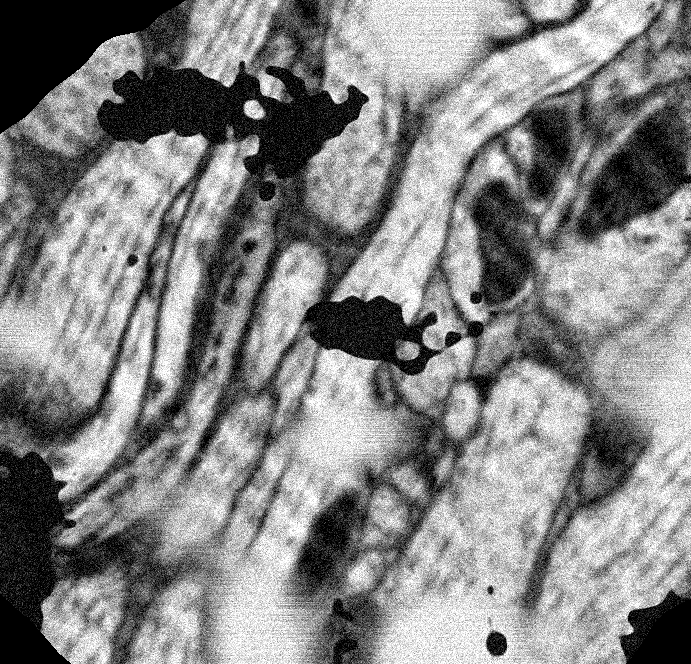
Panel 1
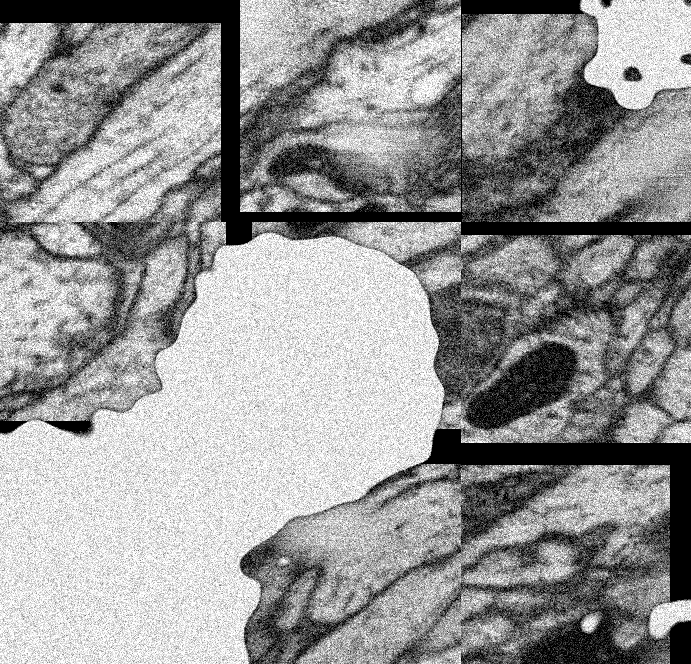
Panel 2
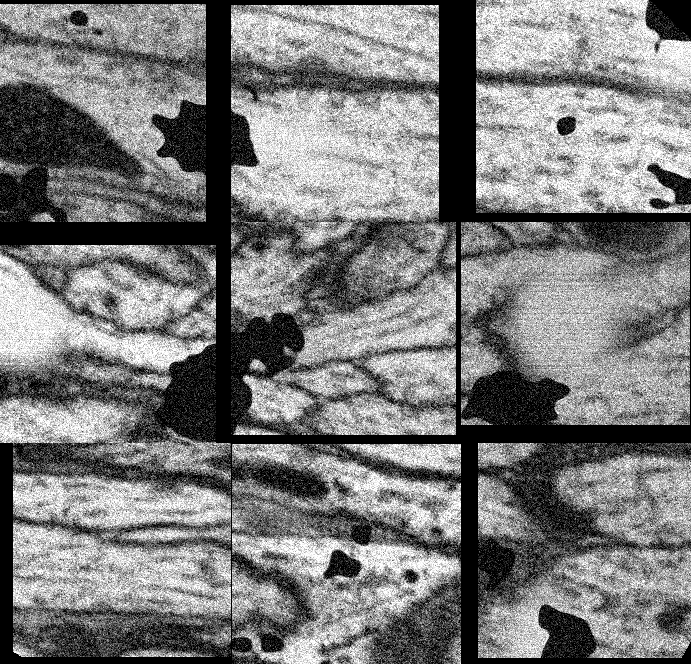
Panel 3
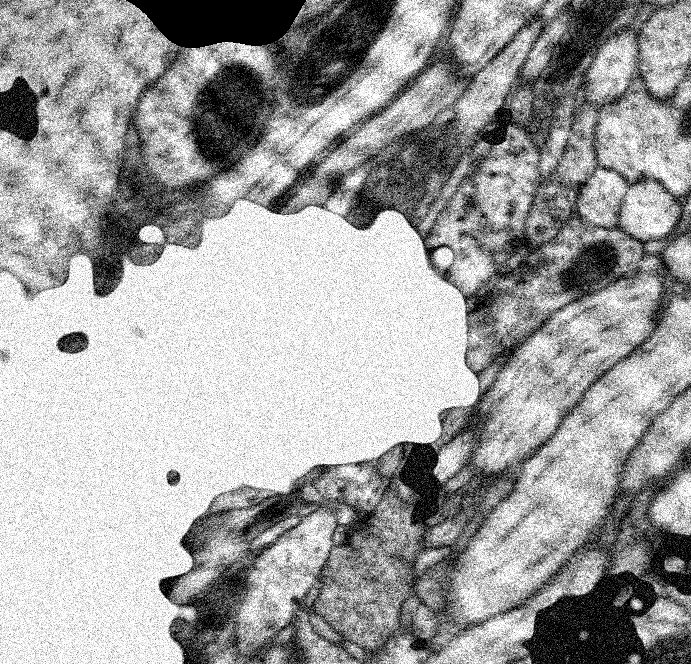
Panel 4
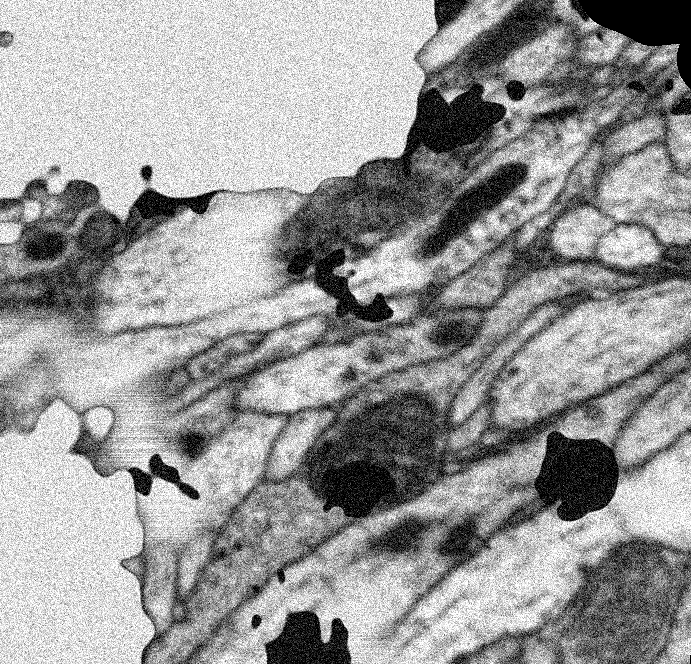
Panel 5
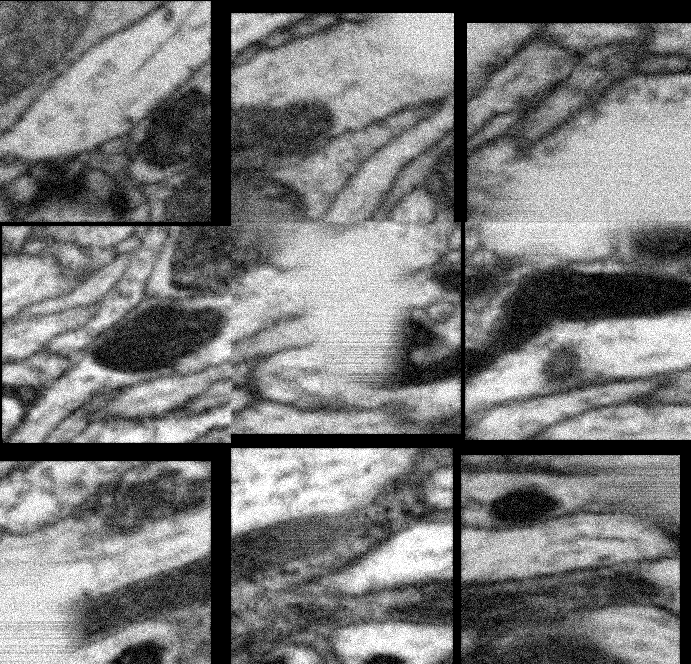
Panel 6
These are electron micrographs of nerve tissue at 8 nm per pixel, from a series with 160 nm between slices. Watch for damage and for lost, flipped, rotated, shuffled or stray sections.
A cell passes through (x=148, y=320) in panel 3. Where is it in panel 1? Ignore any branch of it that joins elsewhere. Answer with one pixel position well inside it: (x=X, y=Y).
(x=490, y=263)

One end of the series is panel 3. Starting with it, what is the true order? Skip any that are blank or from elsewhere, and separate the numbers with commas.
3, 1, 6, 5, 2, 4

